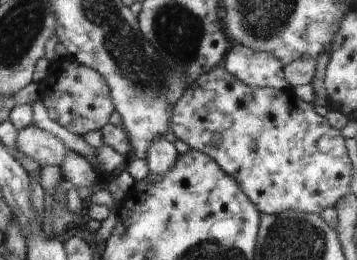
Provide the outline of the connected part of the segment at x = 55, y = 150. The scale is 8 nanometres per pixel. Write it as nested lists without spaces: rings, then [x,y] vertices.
[[[28,125],[16,133],[16,149],[24,153],[26,157],[34,159],[41,168],[46,165],[61,166],[70,151],[60,139],[52,133],[42,131],[36,125]]]

